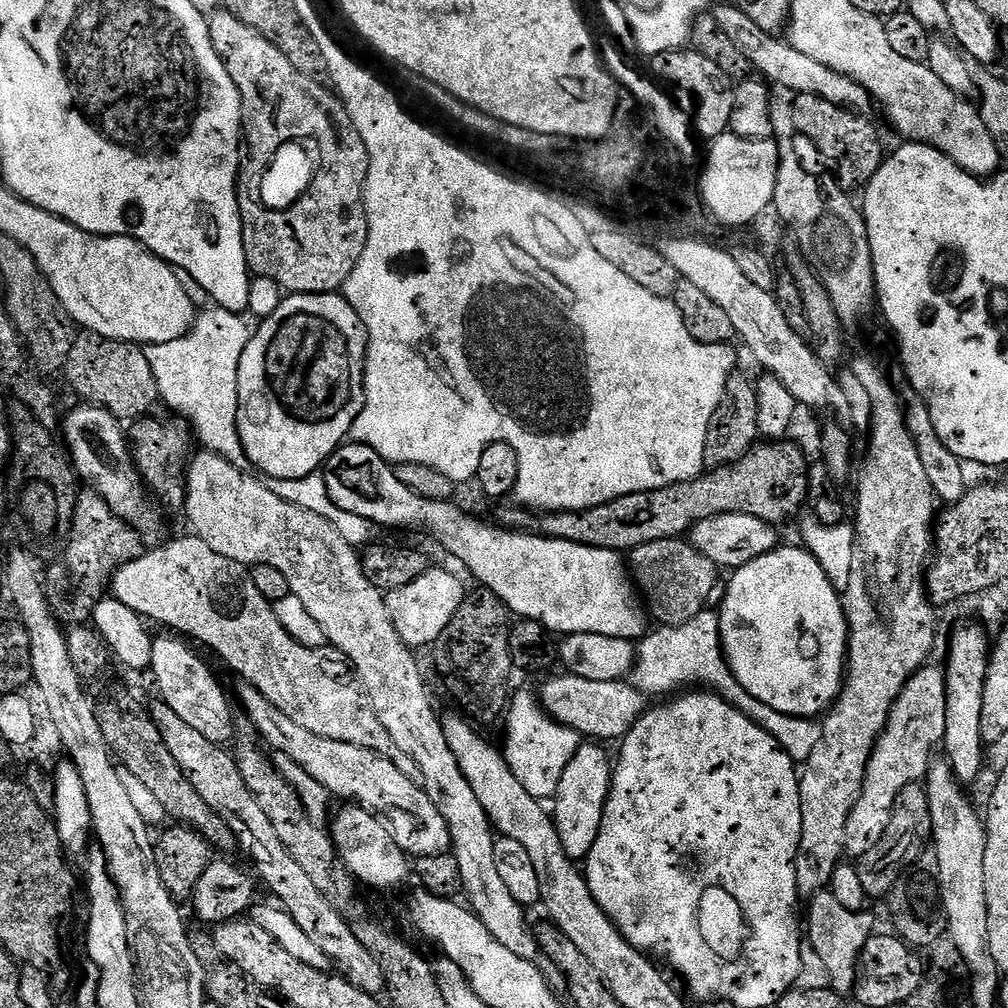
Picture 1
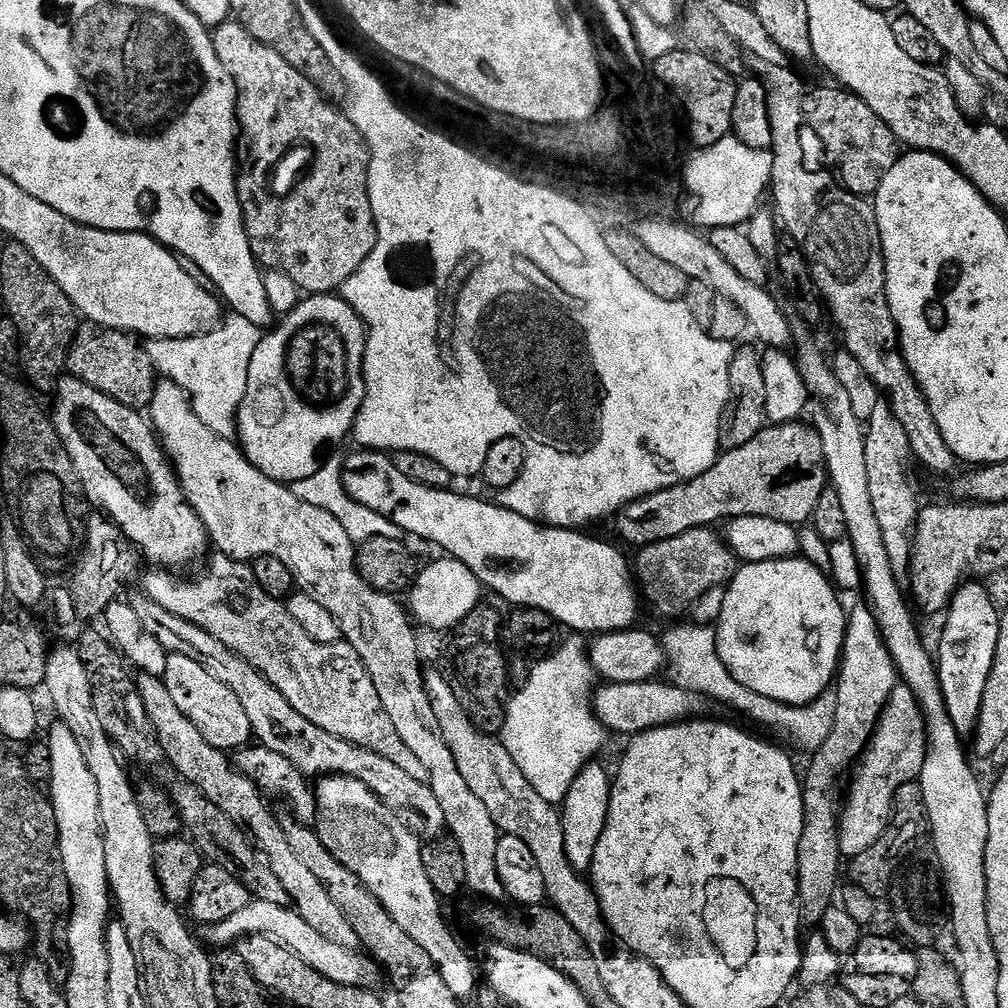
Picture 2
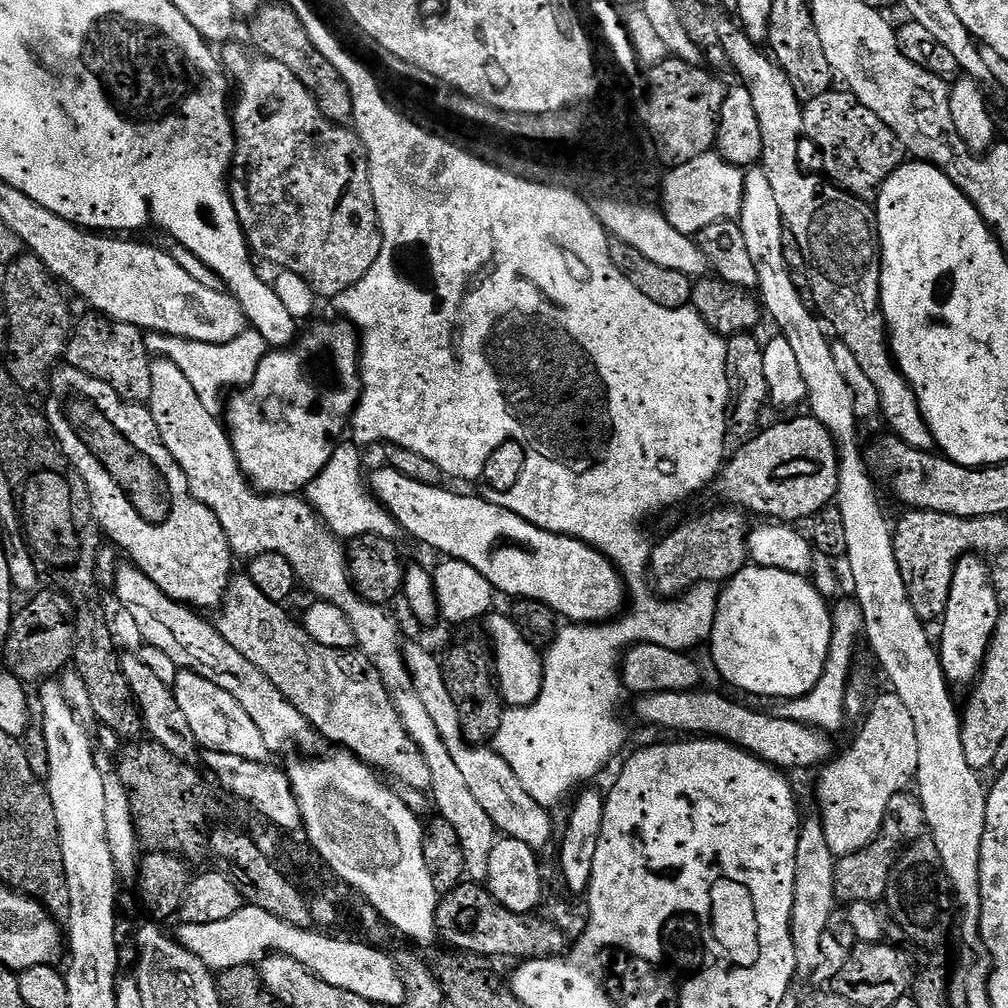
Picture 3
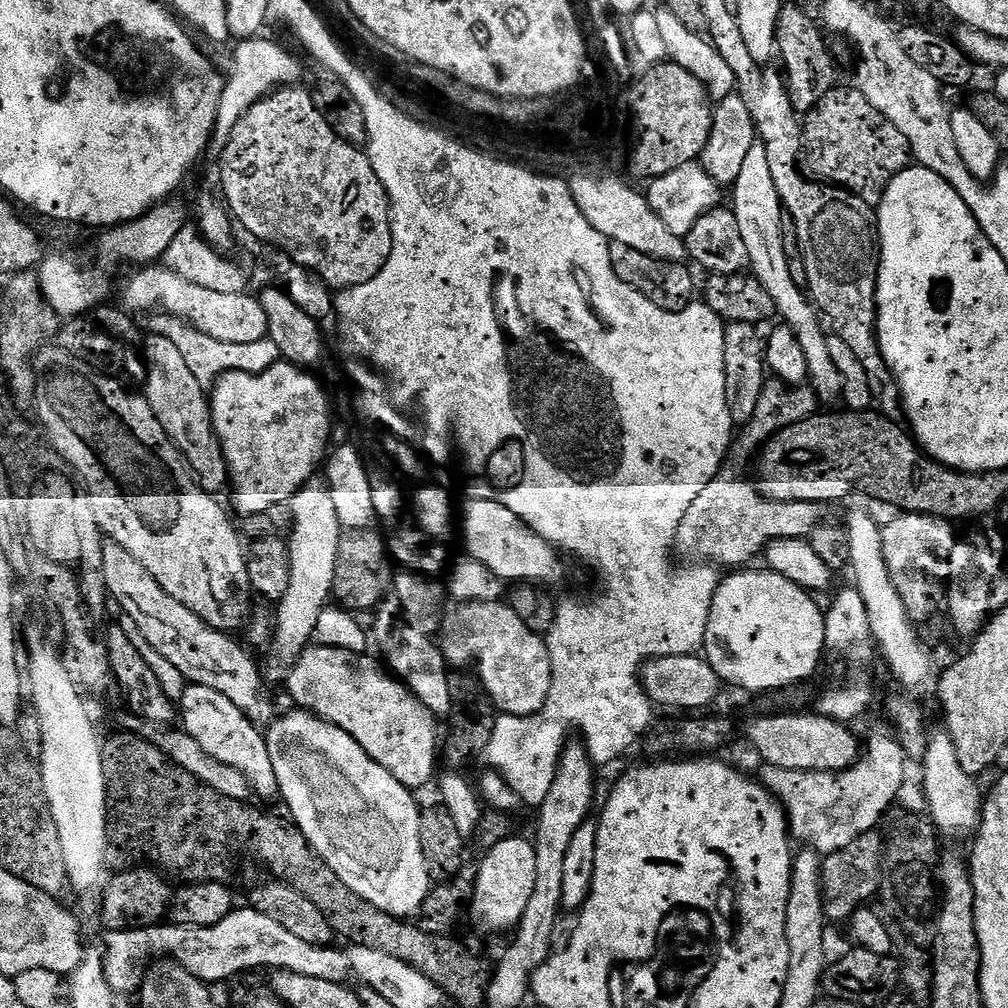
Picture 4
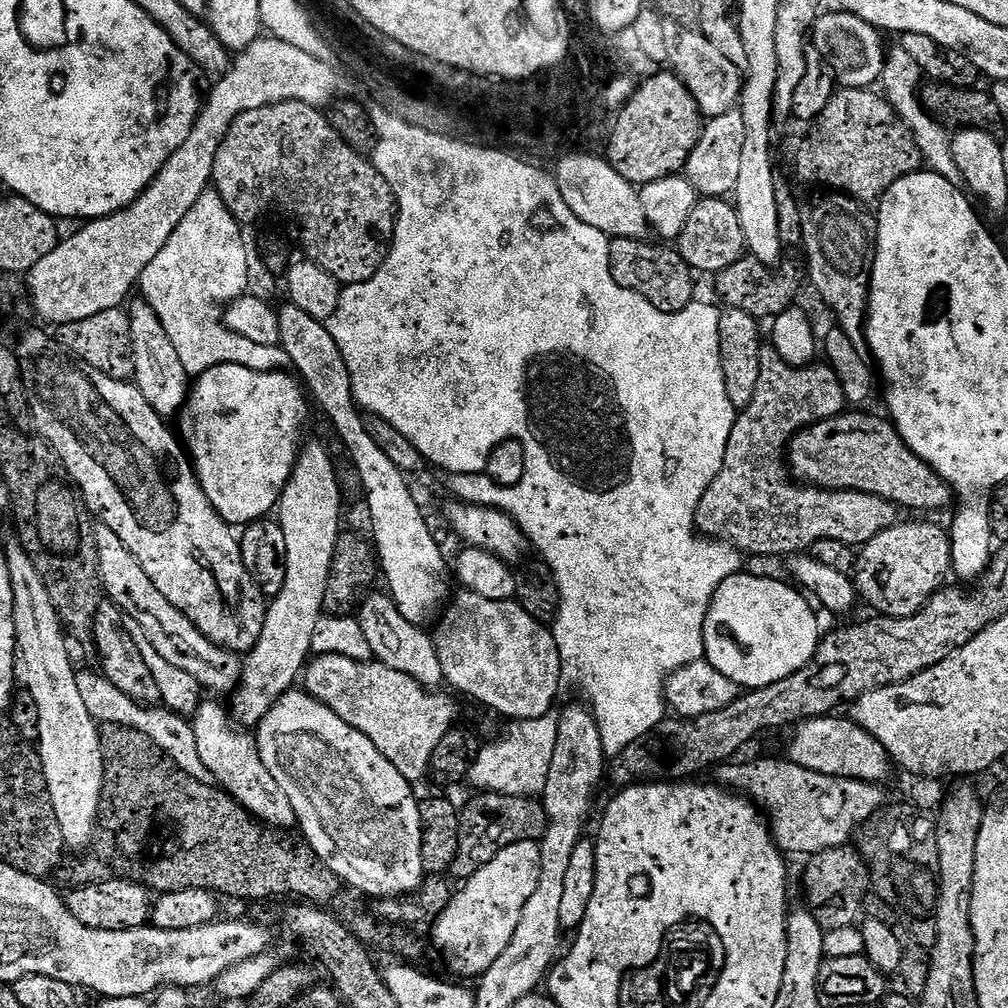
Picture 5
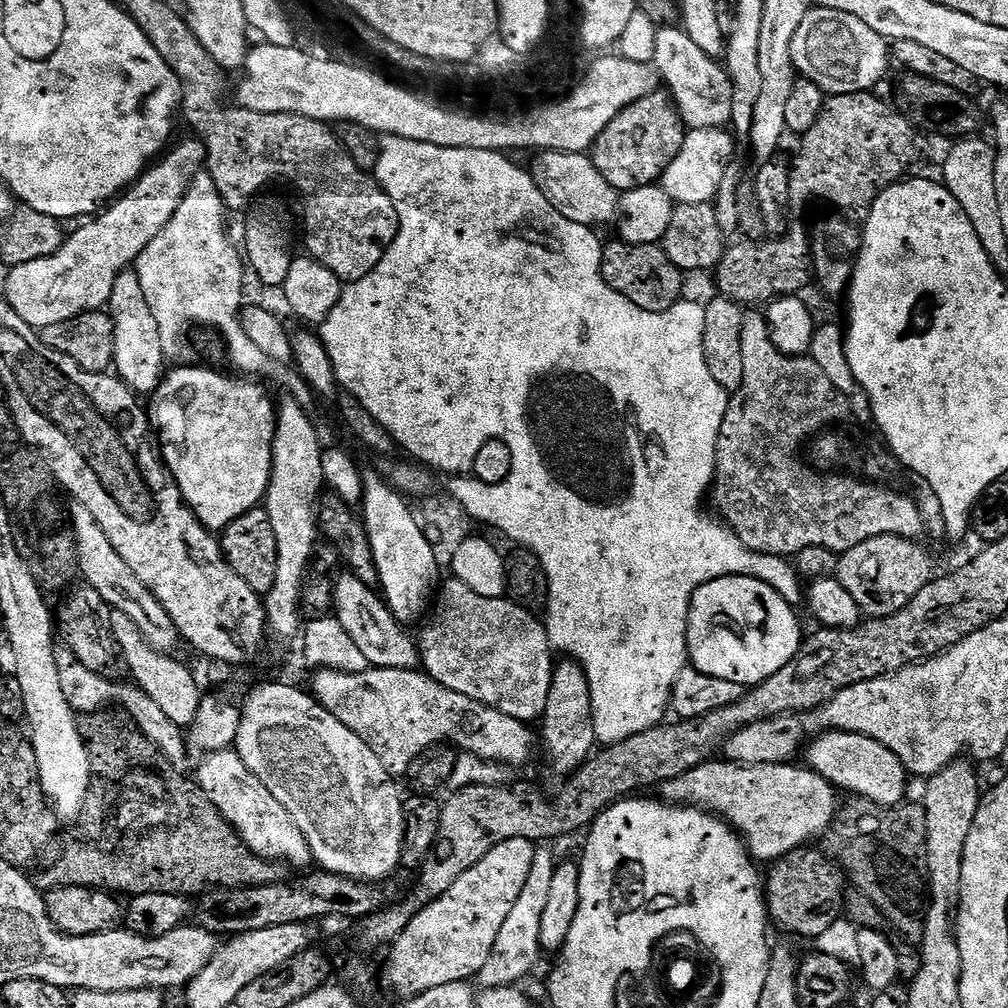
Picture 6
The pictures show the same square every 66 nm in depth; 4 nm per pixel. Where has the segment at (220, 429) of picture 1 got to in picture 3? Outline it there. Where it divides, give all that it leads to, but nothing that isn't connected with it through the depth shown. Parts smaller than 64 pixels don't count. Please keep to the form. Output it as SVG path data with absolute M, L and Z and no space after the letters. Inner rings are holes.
M246 330L237 340L230 344L199 344L193 340L183 340L177 336L162 336L152 334L147 337L149 353L157 357L173 360L178 367L190 378L196 387L200 399L207 402L208 409L213 414L219 413L220 404L216 399L220 396L219 384L235 389L251 380L256 365L268 355L270 349L266 338L255 330ZM200 380L208 380L208 384L201 384ZM241 383L241 384L240 384ZM235 384L240 384L236 385Z

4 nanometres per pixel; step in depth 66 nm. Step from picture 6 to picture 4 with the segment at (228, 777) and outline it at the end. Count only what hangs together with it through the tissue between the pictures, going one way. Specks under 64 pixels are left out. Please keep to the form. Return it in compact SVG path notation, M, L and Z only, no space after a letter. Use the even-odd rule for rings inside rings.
M189 683L184 690L184 697L178 701L178 716L184 724L183 731L198 742L206 754L218 758L218 762L226 762L226 766L234 766L248 779L253 793L264 800L276 800L280 795L278 778L274 778L274 762L270 762L270 750L265 733L253 724L248 716L226 694L218 694L218 690L210 690L210 686Z

